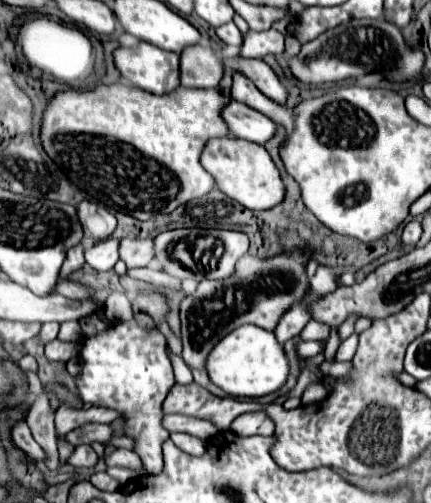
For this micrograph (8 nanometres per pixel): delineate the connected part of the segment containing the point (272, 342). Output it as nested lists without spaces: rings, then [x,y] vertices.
[[[244,324],[232,330],[214,346],[214,350],[206,360],[206,372],[212,378],[212,382],[230,396],[262,398],[274,394],[286,384],[290,376],[290,364],[274,332],[258,328],[254,324]]]

